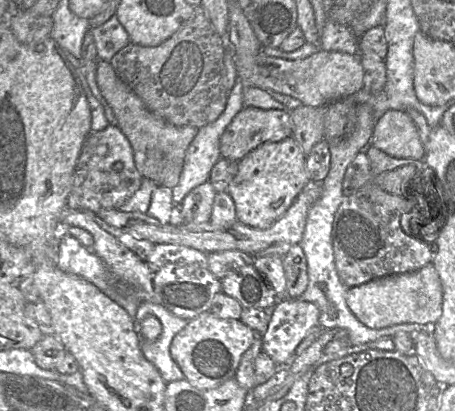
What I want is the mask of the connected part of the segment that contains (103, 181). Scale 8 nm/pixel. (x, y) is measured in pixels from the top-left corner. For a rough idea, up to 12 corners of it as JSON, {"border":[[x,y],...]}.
{"border":[[112,123],[91,131],[68,207],[119,209],[141,186],[131,144]]}

